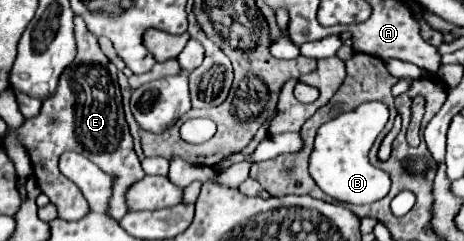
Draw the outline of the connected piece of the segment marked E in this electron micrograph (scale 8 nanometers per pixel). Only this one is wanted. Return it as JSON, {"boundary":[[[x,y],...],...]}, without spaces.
{"boundary":[[[74,17],[74,35],[78,47],[74,63],[62,71],[54,97],[42,101],[40,113],[36,117],[24,119],[22,127],[16,129],[16,135],[18,141],[26,145],[36,181],[42,193],[46,193],[50,201],[58,207],[60,219],[78,221],[86,217],[86,213],[90,213],[90,205],[80,189],[58,171],[58,157],[64,151],[80,153],[82,147],[82,155],[86,155],[94,165],[112,175],[114,185],[108,215],[120,221],[126,215],[124,193],[134,181],[144,177],[144,171],[136,151],[132,149],[132,135],[128,133],[128,123],[122,111],[122,95],[116,79],[116,67],[100,51],[98,39],[86,29],[82,17]]]}

